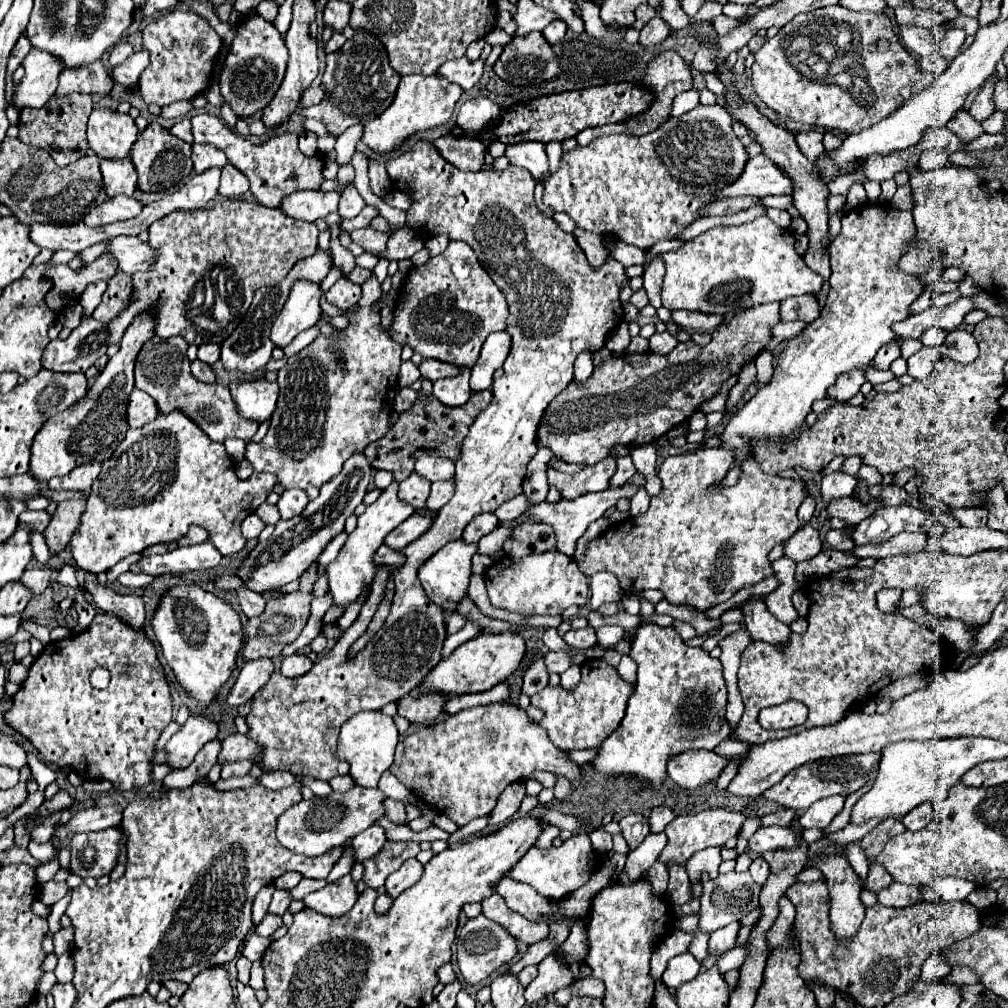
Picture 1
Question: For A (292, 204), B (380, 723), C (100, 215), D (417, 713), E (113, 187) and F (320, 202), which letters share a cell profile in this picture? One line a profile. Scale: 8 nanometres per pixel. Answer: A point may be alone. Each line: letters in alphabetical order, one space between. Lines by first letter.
A F
B
C
D
E

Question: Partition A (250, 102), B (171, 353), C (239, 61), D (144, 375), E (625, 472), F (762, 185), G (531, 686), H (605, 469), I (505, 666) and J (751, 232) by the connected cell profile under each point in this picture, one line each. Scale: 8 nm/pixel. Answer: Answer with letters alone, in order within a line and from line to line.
A C
B D
E
F
G
H
I
J

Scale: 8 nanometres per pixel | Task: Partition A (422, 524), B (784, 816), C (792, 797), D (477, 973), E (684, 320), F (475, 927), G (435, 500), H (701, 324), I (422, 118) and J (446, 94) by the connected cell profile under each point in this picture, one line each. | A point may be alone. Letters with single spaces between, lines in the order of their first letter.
A
B
C
D F
E H
G
I J

